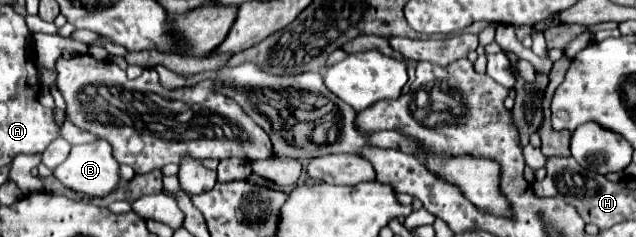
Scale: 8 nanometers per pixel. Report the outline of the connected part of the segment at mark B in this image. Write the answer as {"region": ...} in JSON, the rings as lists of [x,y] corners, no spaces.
{"region":[[[95,140],[91,144],[73,146],[69,158],[63,164],[59,164],[59,168],[55,168],[53,174],[67,188],[71,188],[75,192],[89,194],[89,196],[97,196],[97,198],[111,194],[113,190],[117,190],[123,184],[121,174],[119,174],[119,162],[113,158],[113,150],[105,140]]]}

